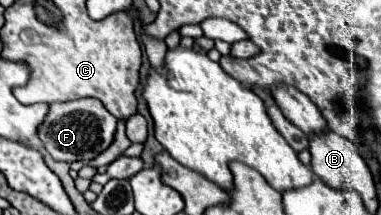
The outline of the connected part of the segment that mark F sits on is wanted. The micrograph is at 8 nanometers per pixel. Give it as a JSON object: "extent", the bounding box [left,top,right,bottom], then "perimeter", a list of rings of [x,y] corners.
{"extent":[37,99,117,163],"perimeter":[[[81,99],[73,103],[49,105],[49,113],[39,125],[37,137],[41,139],[43,147],[49,151],[49,155],[55,161],[65,161],[65,163],[85,161],[87,163],[111,145],[115,127],[117,127],[117,119],[113,119],[113,115],[109,115],[109,111],[105,111],[105,107],[97,103],[97,99]]]}

